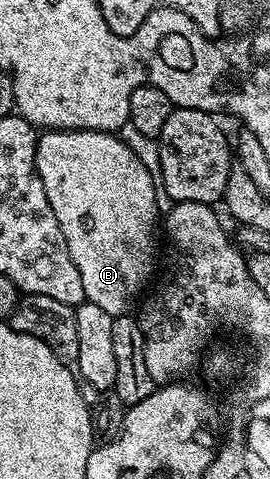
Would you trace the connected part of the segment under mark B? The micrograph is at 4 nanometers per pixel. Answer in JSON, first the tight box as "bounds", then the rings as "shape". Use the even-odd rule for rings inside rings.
{"bounds":[36,130,160,316],"shape":[[[98,130],[45,131],[36,148],[36,168],[48,192],[48,204],[52,204],[52,212],[56,212],[56,224],[60,224],[60,232],[64,232],[68,256],[72,256],[72,264],[76,264],[76,272],[80,272],[86,301],[115,316],[131,313],[130,305],[143,297],[156,274],[154,233],[160,230],[160,203],[148,168],[136,160],[136,152],[132,152],[121,137],[101,134]]]}

